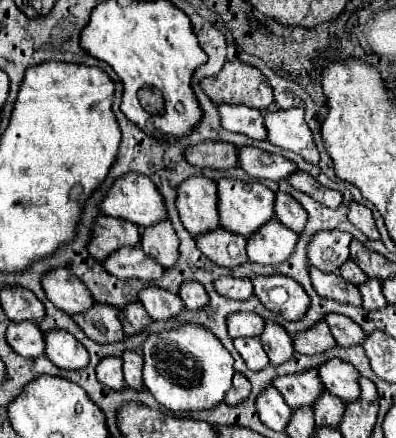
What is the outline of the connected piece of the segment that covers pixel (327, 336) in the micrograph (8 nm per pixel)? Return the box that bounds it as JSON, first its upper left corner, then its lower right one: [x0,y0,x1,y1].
[292,320,336,354]

